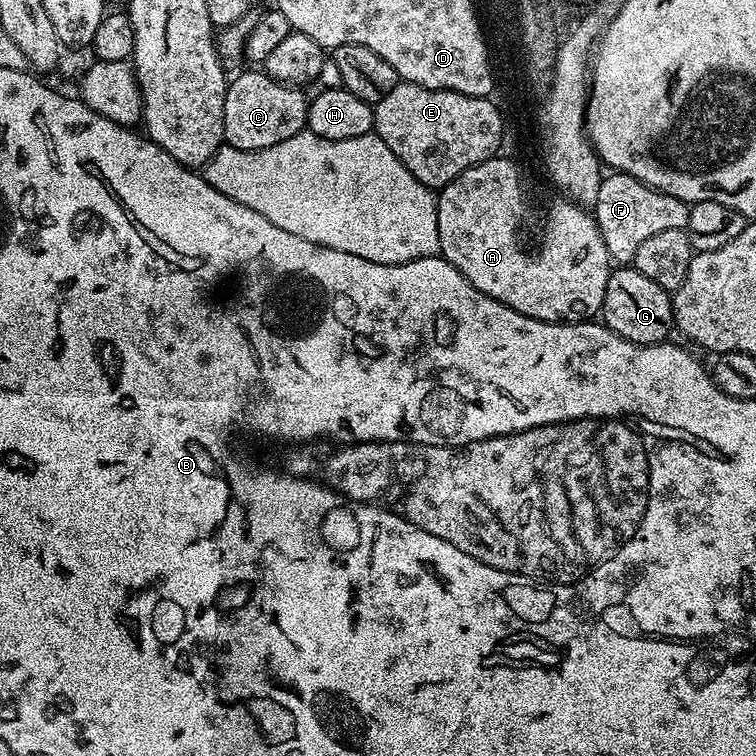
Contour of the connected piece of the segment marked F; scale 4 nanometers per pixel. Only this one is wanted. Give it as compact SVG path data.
M613 171L605 175L598 190L594 215L598 230L602 234L602 242L606 242L609 261L620 266L631 265L634 254L638 254L638 246L642 246L646 238L651 238L661 230L687 229L689 207L686 202L670 194L647 188L625 172Z

